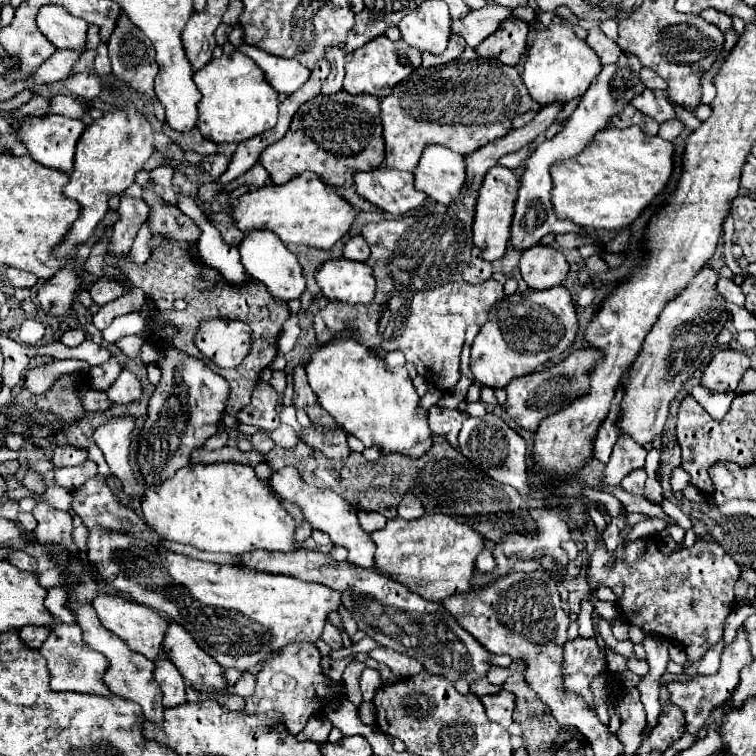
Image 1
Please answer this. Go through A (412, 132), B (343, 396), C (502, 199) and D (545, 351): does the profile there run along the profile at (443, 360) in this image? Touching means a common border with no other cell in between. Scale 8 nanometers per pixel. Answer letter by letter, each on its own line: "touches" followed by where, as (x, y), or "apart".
A: touches (488, 143)
B: touches (355, 337)
C: touches (475, 202)
D: touches (490, 309)

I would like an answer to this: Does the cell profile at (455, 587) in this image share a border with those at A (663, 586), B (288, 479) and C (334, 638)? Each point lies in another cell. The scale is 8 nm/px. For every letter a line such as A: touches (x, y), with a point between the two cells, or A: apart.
A: apart
B: touches (375, 549)
C: apart

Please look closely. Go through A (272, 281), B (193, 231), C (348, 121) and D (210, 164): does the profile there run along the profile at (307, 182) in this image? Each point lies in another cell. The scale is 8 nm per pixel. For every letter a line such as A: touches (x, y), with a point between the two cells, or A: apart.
A: touches (272, 232)
B: apart
C: touches (300, 174)
D: apart

